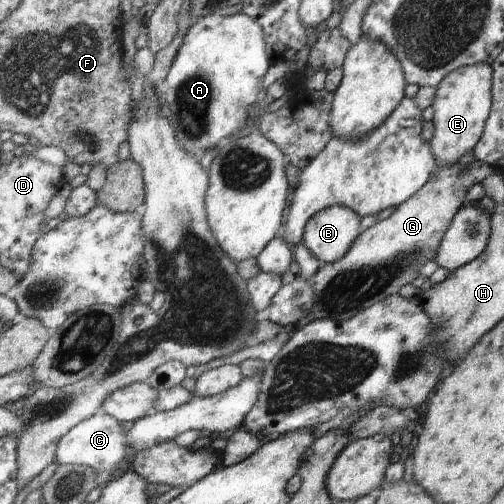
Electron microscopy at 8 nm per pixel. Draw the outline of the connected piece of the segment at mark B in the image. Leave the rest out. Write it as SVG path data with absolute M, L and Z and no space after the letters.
M330 206L312 214L304 224L301 242L325 263L341 258L360 233L361 217L342 206Z

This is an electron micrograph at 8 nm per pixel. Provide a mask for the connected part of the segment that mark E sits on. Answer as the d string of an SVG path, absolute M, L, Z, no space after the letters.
M477 63L456 68L439 81L431 103L433 108L431 122L434 124L434 130L427 141L437 165L457 163L460 156L477 144L488 112L491 110L491 77L490 65Z

